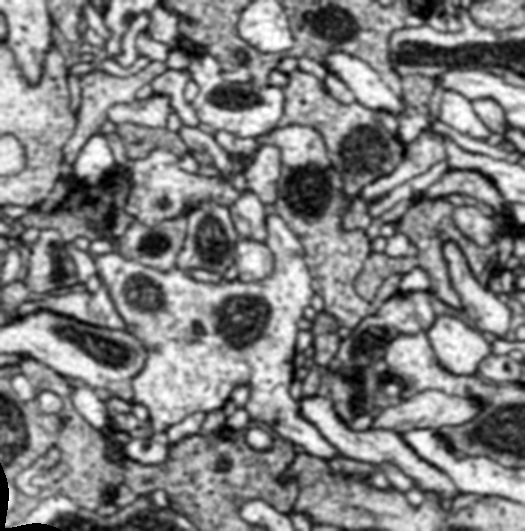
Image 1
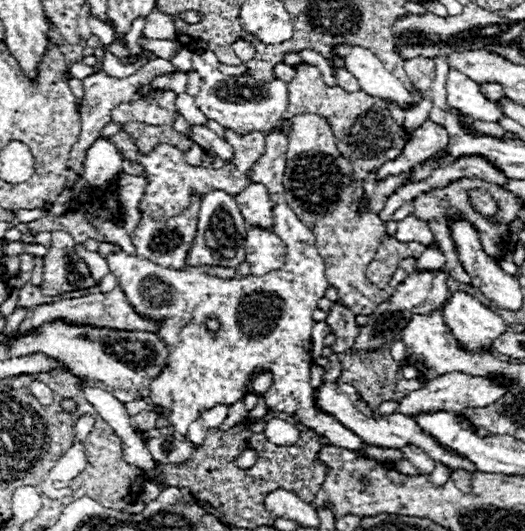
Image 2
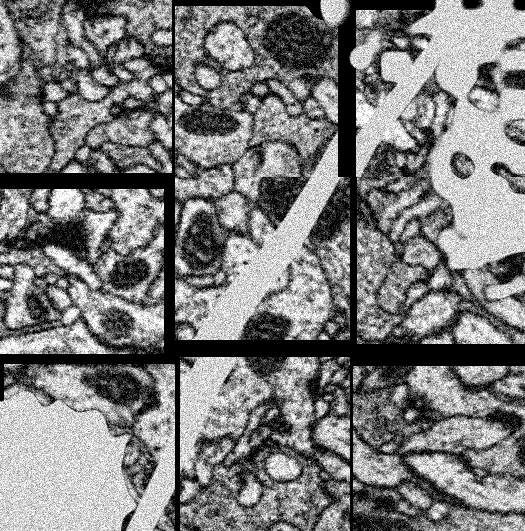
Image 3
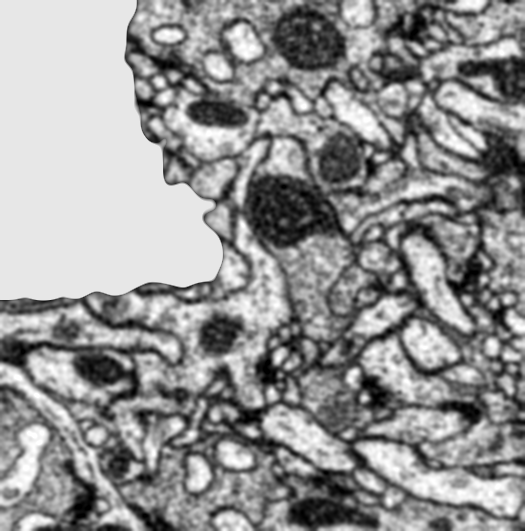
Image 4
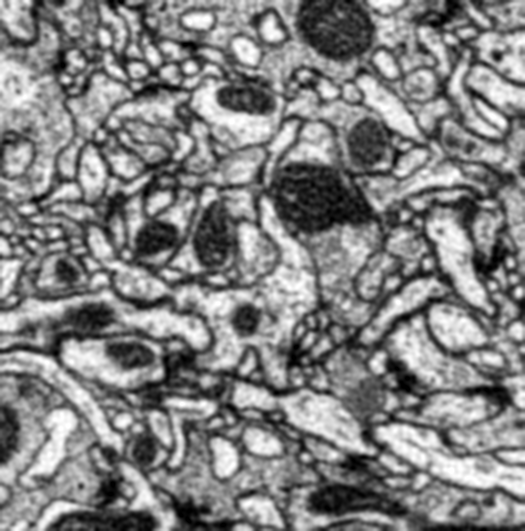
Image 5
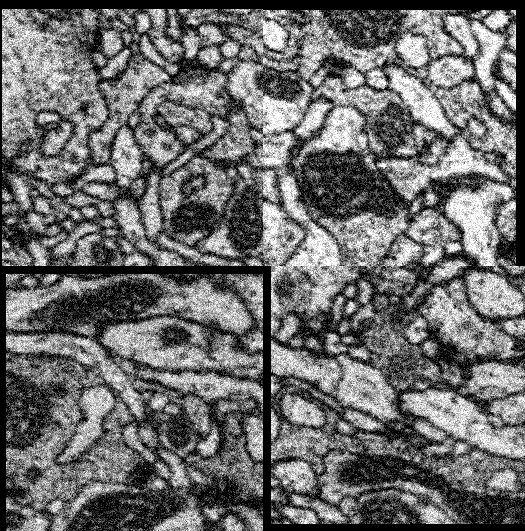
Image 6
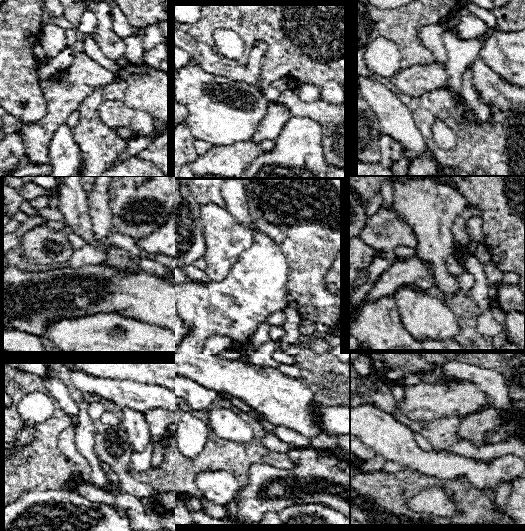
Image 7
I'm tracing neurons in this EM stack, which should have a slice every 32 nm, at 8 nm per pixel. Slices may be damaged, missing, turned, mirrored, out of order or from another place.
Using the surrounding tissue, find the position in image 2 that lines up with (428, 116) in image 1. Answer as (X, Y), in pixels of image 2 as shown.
(432, 99)

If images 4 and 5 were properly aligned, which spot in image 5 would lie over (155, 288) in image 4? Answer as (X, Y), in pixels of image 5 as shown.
(181, 274)

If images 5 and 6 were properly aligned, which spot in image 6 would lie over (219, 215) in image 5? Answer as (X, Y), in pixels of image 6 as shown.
(253, 199)

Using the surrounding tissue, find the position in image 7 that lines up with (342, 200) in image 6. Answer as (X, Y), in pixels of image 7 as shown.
(288, 209)

